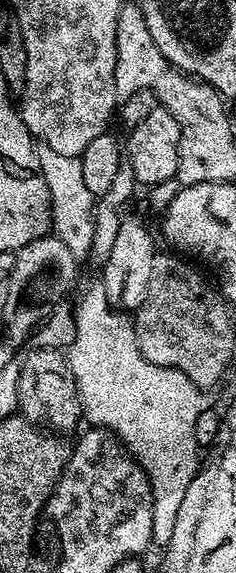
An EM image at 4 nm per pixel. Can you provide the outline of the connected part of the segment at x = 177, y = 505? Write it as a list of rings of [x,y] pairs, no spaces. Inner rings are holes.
[[[101,284],[91,286],[79,298],[79,303],[74,303],[73,313],[75,315],[75,335],[73,340],[65,347],[65,357],[67,359],[67,369],[71,371],[71,375],[75,377],[75,389],[79,391],[79,403],[83,405],[83,418],[86,419],[92,427],[102,428],[111,431],[124,446],[127,447],[128,454],[138,462],[141,469],[147,474],[147,479],[151,481],[151,507],[153,508],[153,532],[151,533],[154,545],[159,548],[166,547],[167,541],[173,536],[173,524],[177,524],[177,511],[181,508],[181,499],[185,497],[185,491],[188,490],[189,484],[193,480],[193,476],[199,471],[201,465],[201,447],[195,439],[195,429],[197,428],[197,416],[201,416],[203,410],[208,409],[209,402],[202,389],[193,384],[193,380],[189,380],[189,376],[185,376],[181,372],[177,372],[173,368],[165,368],[153,364],[149,360],[145,360],[145,356],[141,356],[141,348],[137,344],[137,336],[135,335],[135,324],[132,315],[127,312],[120,312],[109,304],[109,300],[105,296],[105,288]]]

